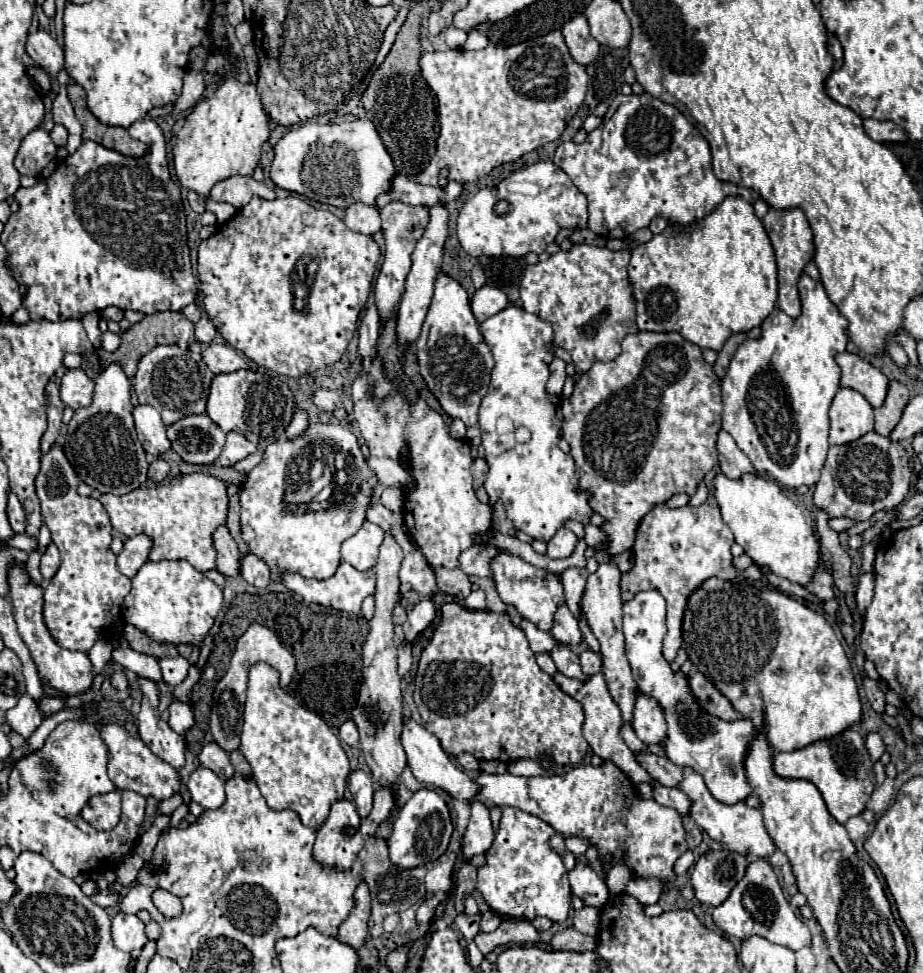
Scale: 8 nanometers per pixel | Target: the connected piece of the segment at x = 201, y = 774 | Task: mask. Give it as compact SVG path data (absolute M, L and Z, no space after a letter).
M204 766L196 768L190 774L188 790L192 794L192 800L198 802L202 808L218 808L226 800L224 782Z

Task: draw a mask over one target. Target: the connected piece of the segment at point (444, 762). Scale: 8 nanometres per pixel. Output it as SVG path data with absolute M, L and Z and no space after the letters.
M406 720L404 722L404 730L402 730L402 746L406 750L406 758L408 758L408 766L414 774L414 778L418 782L424 782L424 784L432 784L436 788L442 788L444 792L448 792L452 798L458 798L466 804L472 804L476 794L480 794L482 786L470 778L464 770L460 770L452 760L450 756L442 750L438 738L434 734L430 734L424 726L416 724L414 720Z

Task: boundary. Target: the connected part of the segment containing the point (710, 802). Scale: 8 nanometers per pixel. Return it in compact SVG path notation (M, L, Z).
M682 768L682 770L684 770L684 778L678 784L678 788L692 802L690 816L694 818L694 822L698 824L698 828L702 832L706 832L712 840L720 842L726 850L740 852L744 856L758 856L758 858L772 856L776 846L774 846L774 842L770 840L770 836L766 832L766 826L764 826L764 820L762 820L762 812L758 808L750 808L744 802L732 804L732 806L722 804L708 792L708 788L706 788L706 784L704 784L704 780L702 780L702 776L698 772L694 772L692 768Z

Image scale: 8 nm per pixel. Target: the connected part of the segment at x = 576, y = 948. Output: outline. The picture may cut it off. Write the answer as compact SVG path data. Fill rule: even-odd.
M564 928L562 932L554 934L550 942L552 950L564 950L564 952L592 952L596 946L596 938L580 934L576 928Z

